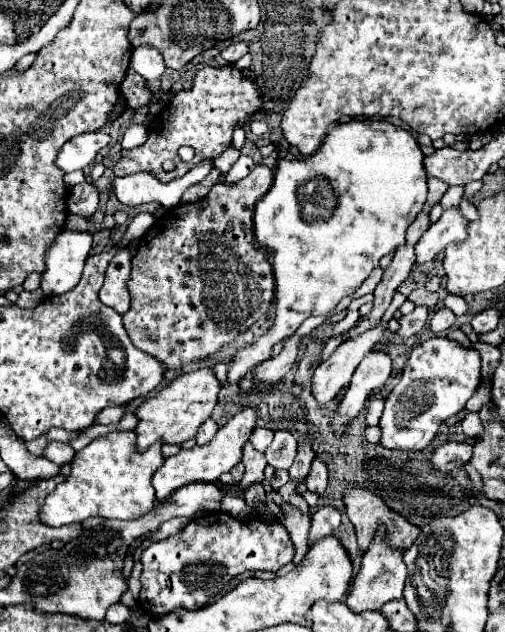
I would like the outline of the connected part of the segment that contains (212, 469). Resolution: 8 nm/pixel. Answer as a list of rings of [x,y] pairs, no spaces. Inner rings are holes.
[[[245,408],[243,412],[233,416],[223,428],[219,428],[219,432],[213,436],[213,440],[209,440],[205,446],[193,446],[191,450],[181,450],[177,456],[167,458],[163,462],[163,466],[151,478],[151,484],[155,488],[155,498],[159,502],[163,502],[175,490],[179,490],[181,486],[193,484],[193,482],[217,482],[221,474],[229,472],[241,460],[241,448],[249,440],[251,432],[255,428],[255,422],[257,422],[255,410]]]

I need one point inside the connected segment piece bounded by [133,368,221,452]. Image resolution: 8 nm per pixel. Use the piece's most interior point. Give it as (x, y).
(173, 416)

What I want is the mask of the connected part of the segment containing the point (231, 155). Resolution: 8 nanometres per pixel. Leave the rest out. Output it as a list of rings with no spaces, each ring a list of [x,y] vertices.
[[[227,148],[219,158],[215,158],[215,164],[221,170],[221,174],[227,174],[227,170],[237,162],[237,158],[239,158],[239,150]]]

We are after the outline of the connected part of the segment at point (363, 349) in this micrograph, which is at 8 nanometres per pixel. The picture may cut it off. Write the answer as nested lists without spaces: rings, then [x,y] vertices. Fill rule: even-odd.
[[[395,292],[393,302],[391,302],[391,306],[387,308],[387,312],[385,312],[385,316],[383,316],[383,320],[381,320],[381,324],[379,324],[377,328],[367,330],[365,334],[361,334],[361,336],[357,336],[357,338],[353,338],[353,340],[347,340],[347,342],[343,342],[343,344],[339,344],[339,348],[333,352],[333,356],[331,356],[327,362],[321,362],[321,364],[315,368],[315,374],[313,374],[313,380],[311,380],[311,392],[313,392],[313,398],[315,398],[317,402],[329,402],[329,400],[333,400],[343,388],[347,388],[347,384],[351,382],[351,376],[353,376],[355,368],[361,364],[363,356],[383,338],[383,334],[385,334],[385,330],[387,330],[387,322],[393,318],[393,314],[401,308],[401,304],[403,304],[405,300],[407,300],[407,298],[405,298],[401,292]]]

